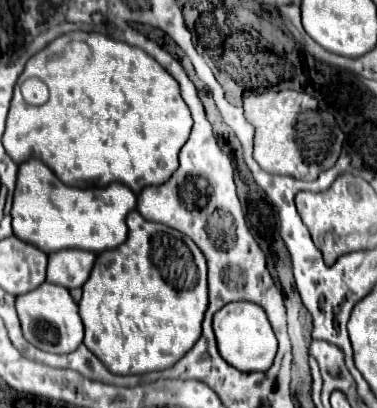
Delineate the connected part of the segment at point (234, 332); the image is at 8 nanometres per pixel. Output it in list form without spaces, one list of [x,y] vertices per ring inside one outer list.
[[[232,302],[214,314],[214,334],[220,356],[240,372],[266,372],[272,366],[278,342],[262,306],[254,302]]]

